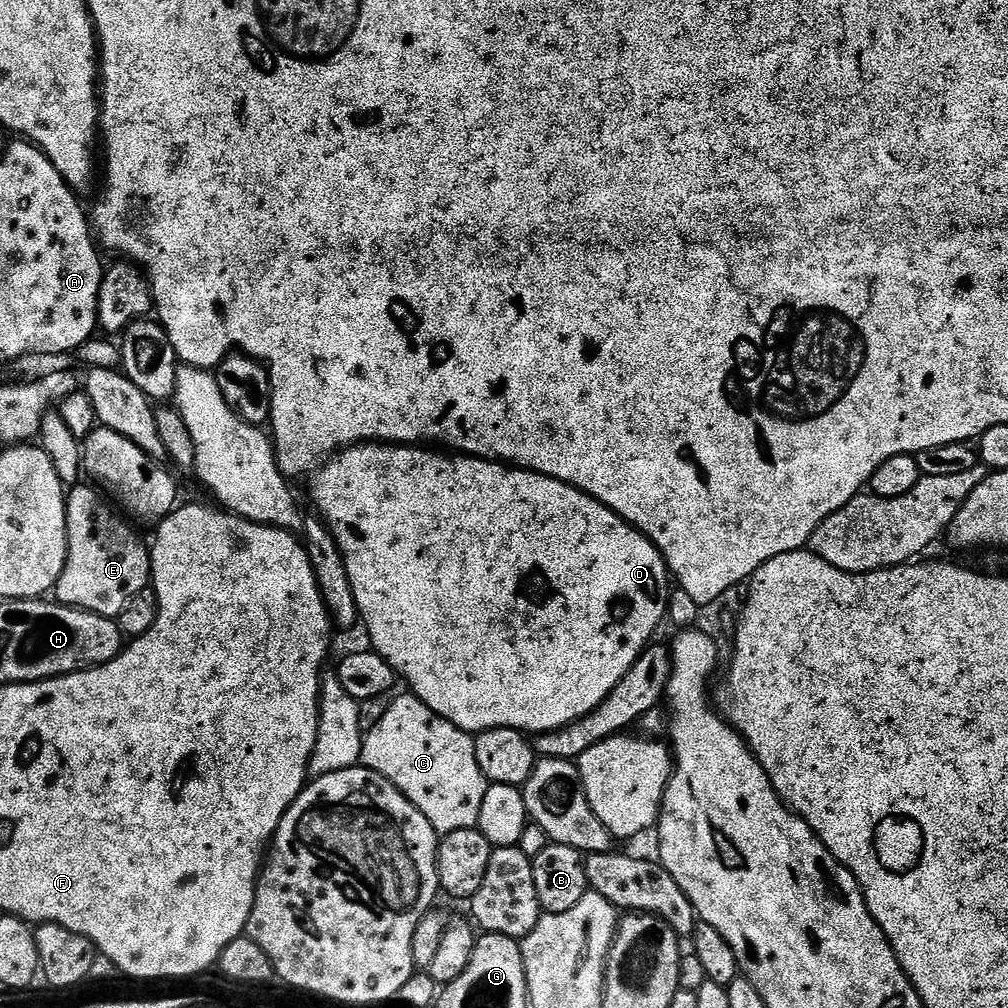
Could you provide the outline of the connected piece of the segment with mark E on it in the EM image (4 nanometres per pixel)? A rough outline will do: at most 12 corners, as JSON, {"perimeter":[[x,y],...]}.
{"perimeter":[[95,487],[67,493],[59,603],[116,618],[149,587],[146,540]]}

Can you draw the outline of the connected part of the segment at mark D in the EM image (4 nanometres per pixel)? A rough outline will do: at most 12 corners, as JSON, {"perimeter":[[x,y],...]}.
{"perimeter":[[353,444],[311,477],[371,647],[469,734],[591,712],[664,555],[574,486]]}

